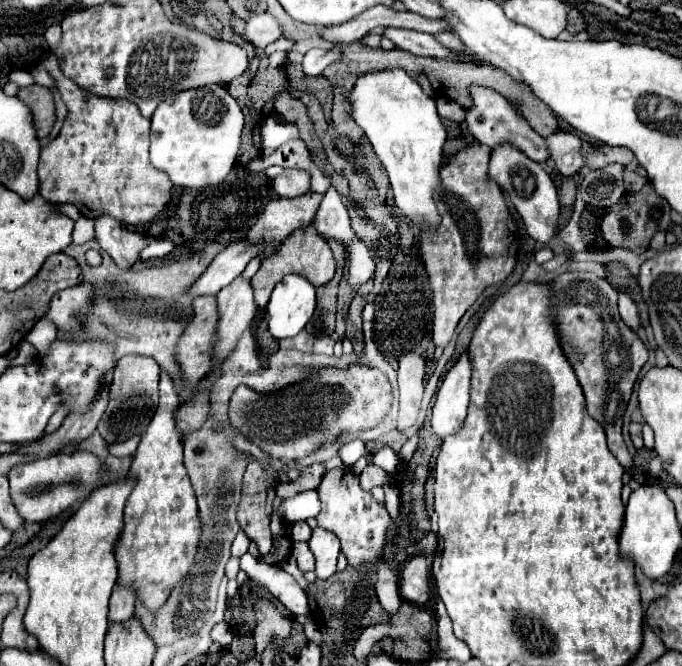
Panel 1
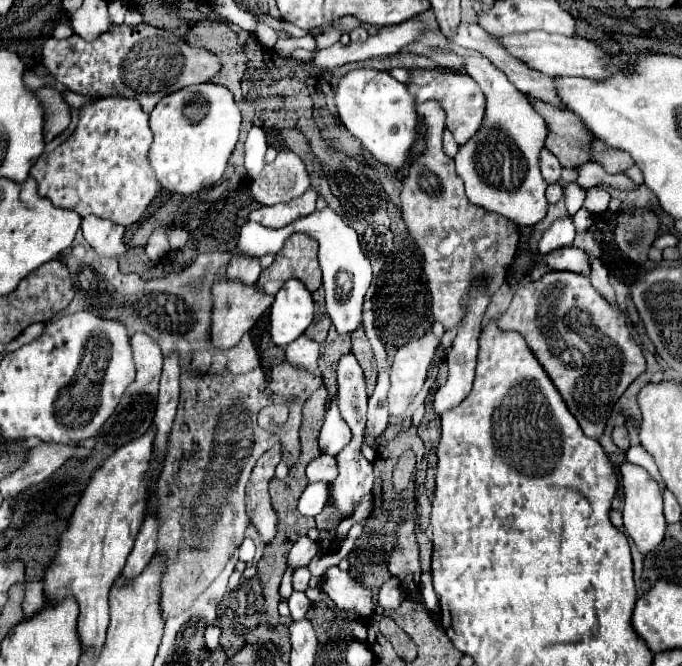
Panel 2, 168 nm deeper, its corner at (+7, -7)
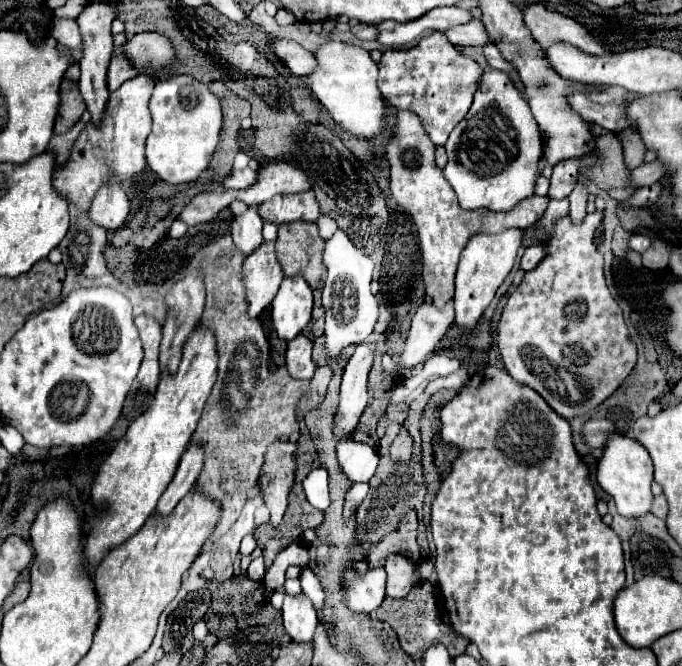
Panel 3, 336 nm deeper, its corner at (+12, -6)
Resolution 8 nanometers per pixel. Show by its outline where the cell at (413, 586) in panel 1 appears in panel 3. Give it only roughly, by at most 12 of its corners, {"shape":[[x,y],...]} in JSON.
{"shape":[[416,512],[400,522],[398,530],[384,536],[370,552],[368,566],[384,566],[392,552],[412,552],[418,562]]}

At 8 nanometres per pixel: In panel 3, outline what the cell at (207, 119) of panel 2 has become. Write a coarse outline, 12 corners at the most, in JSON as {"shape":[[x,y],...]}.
{"shape":[[188,74],[158,80],[146,160],[168,184],[210,164],[222,108]]}

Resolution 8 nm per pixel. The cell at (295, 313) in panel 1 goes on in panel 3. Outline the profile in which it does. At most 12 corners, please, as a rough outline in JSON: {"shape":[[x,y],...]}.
{"shape":[[284,278],[272,300],[272,324],[294,340],[310,322],[312,288]]}

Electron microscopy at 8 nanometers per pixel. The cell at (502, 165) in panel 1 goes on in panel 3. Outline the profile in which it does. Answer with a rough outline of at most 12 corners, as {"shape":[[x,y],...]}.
{"shape":[[486,66],[450,132],[462,208],[532,196],[540,132],[506,72]]}

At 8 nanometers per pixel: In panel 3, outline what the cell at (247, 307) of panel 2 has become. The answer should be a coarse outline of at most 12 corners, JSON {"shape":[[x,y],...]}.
{"shape":[[274,242],[244,262],[248,314],[258,316],[276,296],[284,272]]}

